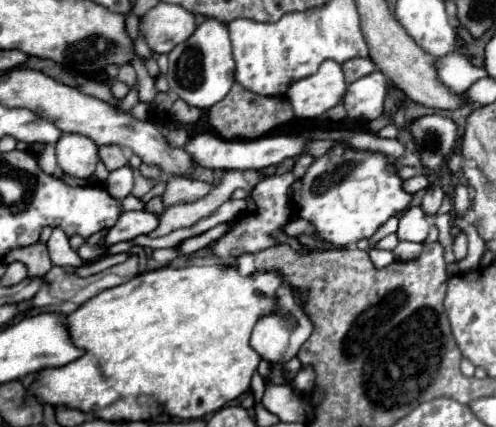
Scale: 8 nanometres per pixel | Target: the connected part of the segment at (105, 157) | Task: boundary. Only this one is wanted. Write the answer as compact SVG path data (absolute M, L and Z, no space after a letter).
M102 145L98 149L98 155L100 155L100 159L102 159L102 163L106 165L108 171L114 171L114 169L120 169L120 167L128 165L126 153L120 145Z

